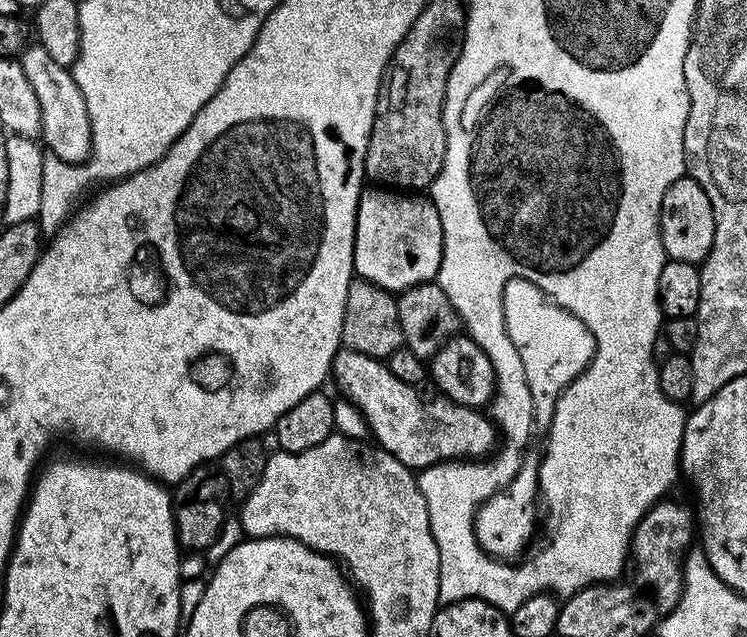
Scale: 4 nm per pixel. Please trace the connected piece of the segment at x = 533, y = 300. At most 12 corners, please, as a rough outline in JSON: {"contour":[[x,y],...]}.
{"contour":[[514,276],[504,335],[538,425],[596,353],[594,334]]}

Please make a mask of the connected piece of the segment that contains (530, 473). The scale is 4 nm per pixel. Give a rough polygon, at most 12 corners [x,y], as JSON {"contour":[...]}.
{"contour":[[525,459],[476,512],[485,552],[511,561],[536,532],[540,469]]}

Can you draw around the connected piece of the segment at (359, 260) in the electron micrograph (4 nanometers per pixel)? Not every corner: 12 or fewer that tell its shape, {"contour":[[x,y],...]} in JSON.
{"contour":[[361,191],[355,275],[393,294],[435,281],[431,199]]}

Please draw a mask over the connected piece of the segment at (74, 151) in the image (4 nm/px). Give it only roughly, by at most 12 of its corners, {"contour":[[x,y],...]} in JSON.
{"contour":[[39,42],[18,61],[41,107],[43,147],[61,165],[92,153],[86,98]]}

